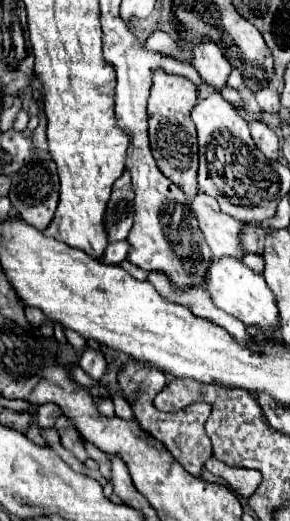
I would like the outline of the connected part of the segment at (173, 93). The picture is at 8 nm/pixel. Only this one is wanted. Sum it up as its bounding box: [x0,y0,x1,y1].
[148,72,198,200]

